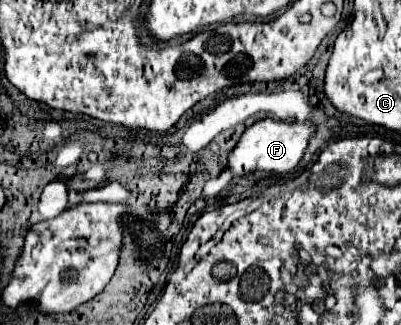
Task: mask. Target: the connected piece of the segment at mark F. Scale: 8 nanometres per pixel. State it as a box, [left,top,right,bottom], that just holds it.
[227,118,315,176]

